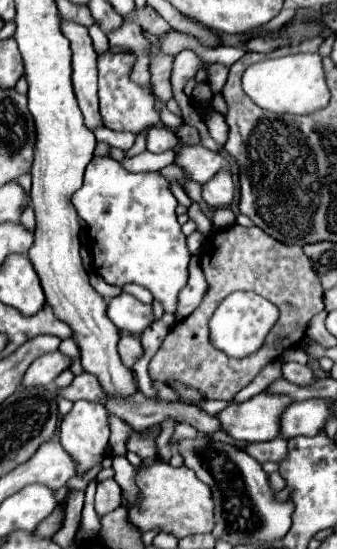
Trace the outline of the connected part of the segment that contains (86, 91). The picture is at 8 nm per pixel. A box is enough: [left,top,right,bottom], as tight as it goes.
[62,20,102,130]

